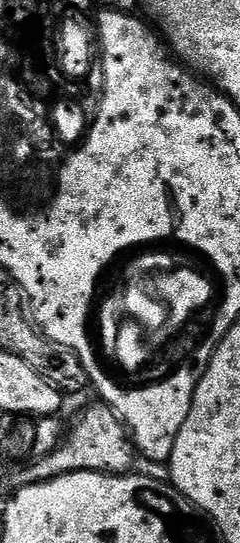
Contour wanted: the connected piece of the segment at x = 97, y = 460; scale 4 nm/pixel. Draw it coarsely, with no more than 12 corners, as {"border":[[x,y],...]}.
{"border":[[110,406],[89,407],[24,483],[125,474],[137,451]]}

